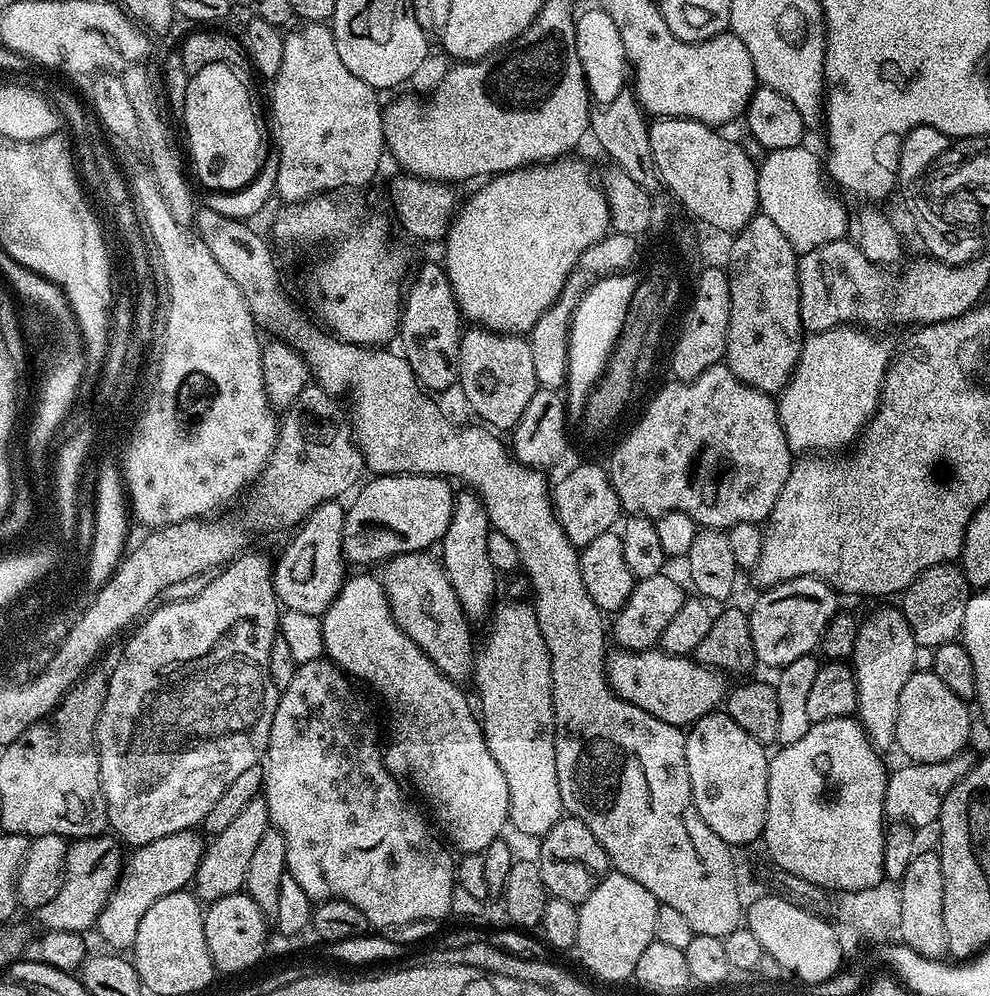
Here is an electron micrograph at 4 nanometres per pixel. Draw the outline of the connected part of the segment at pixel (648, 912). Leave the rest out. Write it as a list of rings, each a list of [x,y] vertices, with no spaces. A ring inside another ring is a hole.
[[[612,870],[609,871],[608,877],[598,886],[598,890],[594,890],[594,894],[590,894],[590,898],[586,898],[578,906],[578,938],[576,939],[575,951],[580,952],[580,960],[597,976],[600,980],[624,980],[635,973],[638,966],[638,958],[642,958],[642,950],[646,950],[646,946],[650,946],[650,942],[656,939],[656,931],[654,930],[654,922],[656,921],[656,909],[658,905],[654,894],[650,894],[650,890],[646,890],[646,886],[638,886],[638,882],[634,882],[634,878],[626,878],[622,873]]]

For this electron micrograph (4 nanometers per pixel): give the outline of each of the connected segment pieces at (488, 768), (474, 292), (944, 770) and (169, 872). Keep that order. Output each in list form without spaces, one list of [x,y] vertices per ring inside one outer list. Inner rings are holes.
[[[349,575],[347,579],[345,579],[344,586],[338,594],[338,598],[334,598],[334,602],[324,611],[323,616],[319,617],[319,619],[322,642],[324,643],[323,655],[331,660],[336,667],[343,670],[349,677],[355,678],[357,681],[359,681],[358,679],[365,680],[365,682],[384,699],[384,704],[388,707],[388,748],[385,747],[383,749],[385,766],[388,767],[388,769],[392,771],[393,776],[397,778],[409,776],[409,778],[412,779],[413,786],[424,795],[425,802],[432,807],[432,812],[436,815],[437,822],[444,827],[445,833],[443,832],[443,835],[445,837],[448,835],[449,838],[452,839],[453,845],[451,844],[451,847],[455,849],[457,853],[483,853],[484,849],[491,846],[495,840],[501,839],[503,832],[500,831],[502,831],[504,827],[506,829],[509,827],[510,817],[508,811],[510,810],[510,790],[506,786],[506,774],[502,774],[502,766],[498,766],[498,762],[494,762],[494,754],[490,754],[488,743],[484,737],[484,729],[481,721],[478,719],[477,713],[474,711],[473,701],[471,699],[468,701],[467,698],[464,697],[463,690],[460,689],[463,687],[461,687],[457,681],[451,680],[448,676],[444,676],[440,673],[438,666],[434,666],[434,662],[430,662],[428,655],[400,629],[398,622],[394,622],[392,611],[388,605],[388,595],[384,593],[384,588],[380,585],[380,581],[375,575]]]
[[[561,158],[550,160],[527,168],[515,168],[512,172],[501,172],[499,176],[493,176],[484,184],[468,201],[459,205],[458,211],[452,218],[452,225],[448,228],[448,234],[442,241],[444,247],[444,260],[442,267],[444,273],[448,275],[448,284],[452,288],[452,293],[456,299],[457,306],[460,307],[461,317],[465,321],[481,328],[487,328],[490,332],[502,332],[505,334],[527,334],[532,331],[534,322],[542,318],[542,314],[558,298],[562,286],[566,286],[566,278],[574,270],[578,258],[590,246],[598,243],[603,236],[609,235],[610,221],[608,219],[608,203],[604,197],[604,189],[599,183],[588,177],[588,164],[584,160],[572,160],[573,158]]]
[[[971,751],[959,752],[957,756],[946,758],[942,762],[917,764],[904,762],[900,769],[893,771],[888,777],[886,798],[884,799],[884,815],[889,821],[910,824],[917,830],[923,830],[937,823],[942,810],[942,802],[946,794],[972,769],[974,756]]]
[[[189,830],[178,834],[166,834],[166,838],[158,838],[158,842],[141,844],[131,849],[132,857],[129,860],[127,857],[121,874],[116,879],[114,890],[106,906],[102,906],[100,917],[94,925],[95,931],[100,931],[101,938],[109,944],[109,949],[131,949],[138,934],[138,922],[142,922],[142,914],[146,914],[146,910],[150,910],[150,906],[158,902],[158,898],[183,892],[195,881],[205,847],[205,837],[199,831]]]

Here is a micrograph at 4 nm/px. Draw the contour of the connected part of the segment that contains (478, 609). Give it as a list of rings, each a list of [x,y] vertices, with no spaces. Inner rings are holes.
[[[470,490],[459,491],[456,495],[454,514],[451,515],[450,526],[440,543],[440,561],[454,588],[455,596],[469,621],[484,621],[491,615],[494,608],[492,598],[496,590],[498,573],[487,553],[489,534],[492,531],[484,504]]]

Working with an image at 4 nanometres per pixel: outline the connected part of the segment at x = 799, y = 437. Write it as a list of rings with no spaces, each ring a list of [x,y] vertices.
[[[841,326],[838,328],[831,328],[825,332],[811,333],[805,339],[802,350],[800,351],[800,360],[796,363],[796,369],[792,371],[792,377],[788,380],[788,385],[784,391],[779,393],[778,407],[780,409],[780,425],[786,434],[788,445],[792,448],[793,453],[796,454],[836,454],[847,446],[855,445],[858,437],[863,433],[864,429],[868,427],[869,420],[876,414],[876,407],[880,404],[880,392],[884,388],[884,376],[888,373],[889,363],[894,355],[893,349],[888,349],[888,344],[884,340],[879,340],[879,335],[873,334],[871,331],[865,330],[860,326]]]

